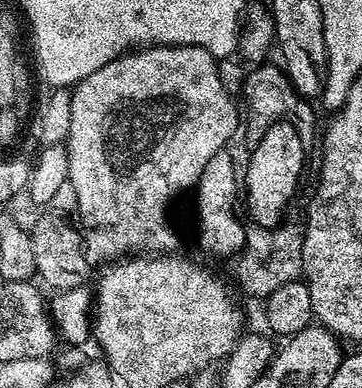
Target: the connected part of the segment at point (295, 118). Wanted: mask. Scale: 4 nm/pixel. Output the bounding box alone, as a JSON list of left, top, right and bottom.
[242,62,317,152]

